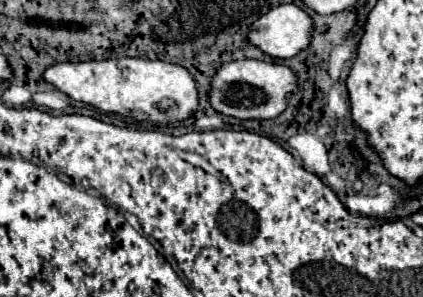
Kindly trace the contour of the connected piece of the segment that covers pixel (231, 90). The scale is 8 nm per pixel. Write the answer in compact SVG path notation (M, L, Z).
M262 60L224 62L212 76L208 102L218 114L238 120L276 118L286 110L286 100L296 90L296 80L298 76L284 64L272 64Z

